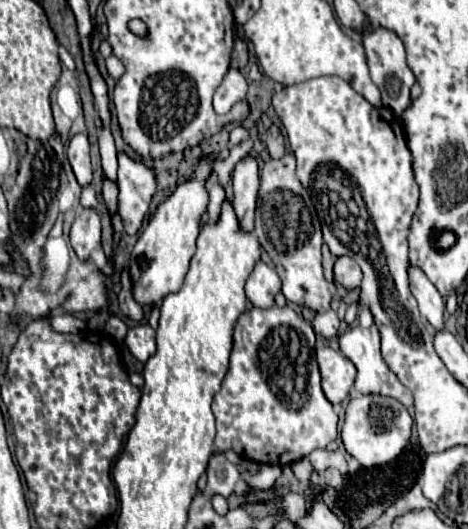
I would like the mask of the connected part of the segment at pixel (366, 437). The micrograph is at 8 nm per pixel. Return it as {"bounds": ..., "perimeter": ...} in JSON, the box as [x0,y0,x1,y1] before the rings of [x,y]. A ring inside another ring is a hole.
{"bounds":[342,395,412,467],"perimeter":[[[360,395],[348,403],[346,421],[342,427],[342,441],[346,451],[354,459],[358,459],[360,465],[376,467],[394,461],[402,453],[402,449],[410,441],[410,429],[412,417],[400,401],[382,395]]]}

